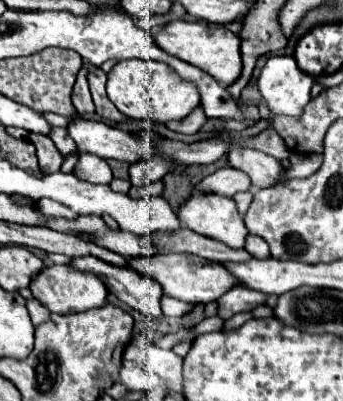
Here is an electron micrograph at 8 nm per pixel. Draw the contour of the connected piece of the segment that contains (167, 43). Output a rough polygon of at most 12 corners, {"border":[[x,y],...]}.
{"border":[[173,21],[151,39],[225,87],[243,71],[241,37]]}

